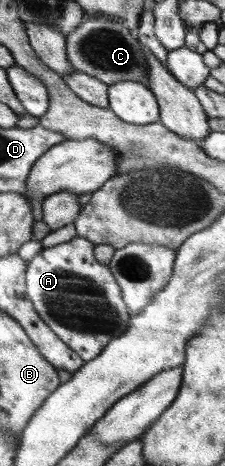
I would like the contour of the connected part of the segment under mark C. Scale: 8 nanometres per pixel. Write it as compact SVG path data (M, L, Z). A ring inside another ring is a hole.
M105 16L86 19L67 35L66 42L68 59L77 73L95 76L108 85L123 81L147 83L146 49L121 21Z

